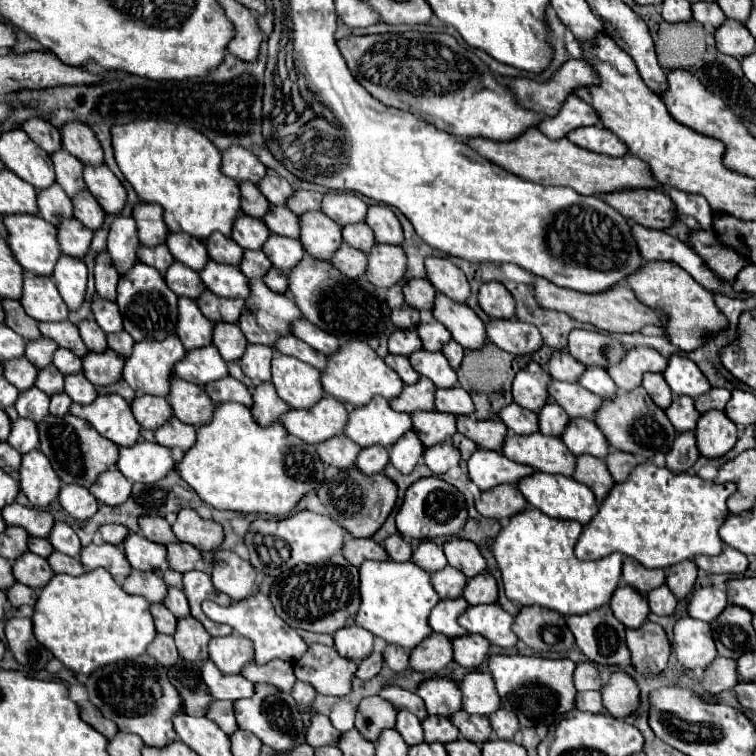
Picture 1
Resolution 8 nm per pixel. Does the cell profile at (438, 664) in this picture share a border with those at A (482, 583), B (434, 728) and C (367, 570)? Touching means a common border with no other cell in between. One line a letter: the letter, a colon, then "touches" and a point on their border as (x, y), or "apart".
A: apart
B: apart
C: touches (421, 643)

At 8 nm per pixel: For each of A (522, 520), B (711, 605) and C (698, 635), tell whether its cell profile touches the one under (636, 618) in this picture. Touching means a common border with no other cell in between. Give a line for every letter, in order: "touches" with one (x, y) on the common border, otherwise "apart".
A: touches (614, 592)
B: apart
C: apart

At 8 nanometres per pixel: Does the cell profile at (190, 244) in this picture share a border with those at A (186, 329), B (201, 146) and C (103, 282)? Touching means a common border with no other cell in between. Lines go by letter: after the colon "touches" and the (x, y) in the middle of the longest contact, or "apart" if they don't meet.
A: apart
B: touches (187, 234)
C: apart

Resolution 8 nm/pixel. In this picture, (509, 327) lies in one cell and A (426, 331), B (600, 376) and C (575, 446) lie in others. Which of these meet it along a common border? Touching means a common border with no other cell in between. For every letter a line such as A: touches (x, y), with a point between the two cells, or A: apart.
A: apart
B: apart
C: apart

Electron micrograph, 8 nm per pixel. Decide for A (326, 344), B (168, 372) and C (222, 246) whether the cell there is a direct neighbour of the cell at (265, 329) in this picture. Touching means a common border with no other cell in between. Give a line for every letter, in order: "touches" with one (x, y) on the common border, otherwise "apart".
A: touches (294, 322)
B: apart
C: apart

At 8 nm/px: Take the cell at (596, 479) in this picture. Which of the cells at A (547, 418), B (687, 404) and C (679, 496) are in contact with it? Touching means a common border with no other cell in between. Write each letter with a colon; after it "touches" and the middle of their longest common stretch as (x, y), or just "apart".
A: apart
B: apart
C: touches (608, 492)

